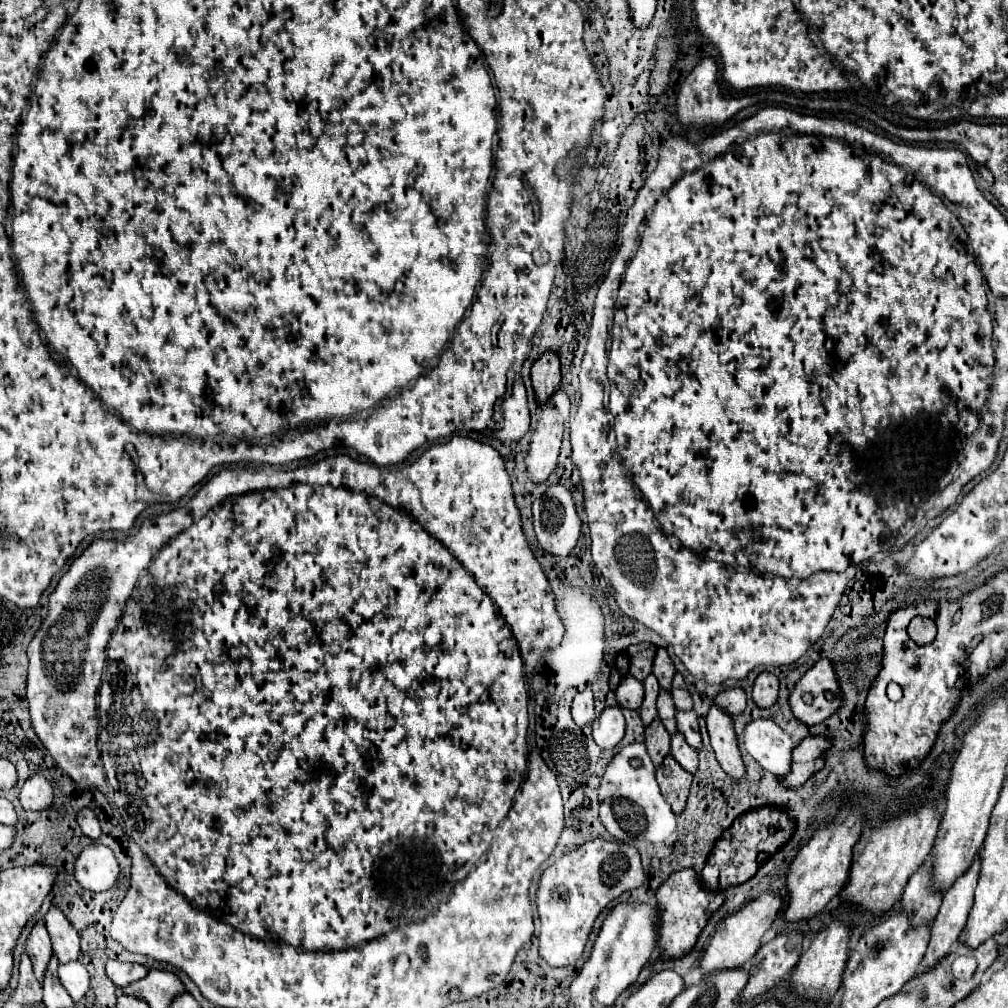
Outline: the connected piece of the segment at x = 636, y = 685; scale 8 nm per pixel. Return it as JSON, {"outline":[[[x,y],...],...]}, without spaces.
{"outline":[[[631,675],[625,677],[625,681],[621,681],[621,685],[617,687],[617,701],[621,707],[625,709],[639,709],[641,707],[641,699],[643,699],[643,683],[633,679]]]}

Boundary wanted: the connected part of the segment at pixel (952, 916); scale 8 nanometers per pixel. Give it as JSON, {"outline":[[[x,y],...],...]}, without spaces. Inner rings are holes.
{"outline":[[[975,857],[975,863],[967,869],[967,873],[961,875],[949,891],[945,891],[943,905],[931,925],[929,947],[925,959],[921,961],[921,967],[917,969],[917,975],[921,971],[929,971],[929,967],[933,967],[937,959],[949,955],[949,951],[957,943],[965,927],[969,909],[973,905],[973,891],[977,885],[977,877],[979,877],[979,857]]]}

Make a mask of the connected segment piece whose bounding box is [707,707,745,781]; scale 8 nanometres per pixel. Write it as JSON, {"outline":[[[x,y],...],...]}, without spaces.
{"outline":[[[711,707],[707,715],[707,731],[709,731],[711,745],[713,745],[713,751],[717,755],[721,769],[733,781],[745,779],[745,765],[743,765],[743,759],[737,747],[733,719],[727,713],[719,711],[719,707]]]}

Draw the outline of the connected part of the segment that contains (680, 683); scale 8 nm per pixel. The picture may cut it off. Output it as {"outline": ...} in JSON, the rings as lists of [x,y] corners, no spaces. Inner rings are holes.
{"outline":[[[677,673],[675,679],[673,679],[671,695],[673,695],[675,707],[677,707],[679,711],[691,711],[691,709],[693,709],[693,699],[691,699],[691,695],[689,695],[689,689],[687,689],[685,679],[683,679],[681,673]]]}

